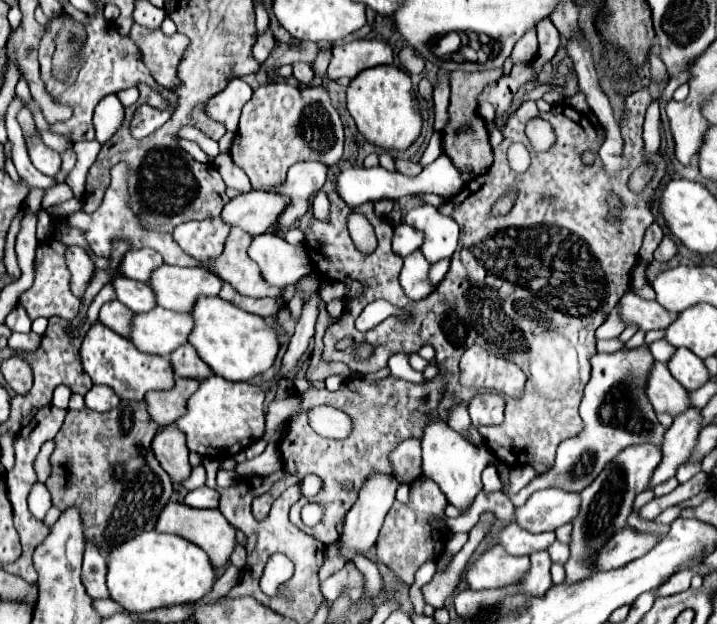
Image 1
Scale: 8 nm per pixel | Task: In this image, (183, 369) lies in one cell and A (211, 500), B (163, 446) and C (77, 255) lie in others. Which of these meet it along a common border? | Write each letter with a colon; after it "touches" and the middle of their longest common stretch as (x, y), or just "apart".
A: apart
B: apart
C: apart

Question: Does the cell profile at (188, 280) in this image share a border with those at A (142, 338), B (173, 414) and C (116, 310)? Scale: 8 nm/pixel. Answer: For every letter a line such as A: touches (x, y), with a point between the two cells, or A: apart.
A: touches (172, 309)
B: apart
C: apart

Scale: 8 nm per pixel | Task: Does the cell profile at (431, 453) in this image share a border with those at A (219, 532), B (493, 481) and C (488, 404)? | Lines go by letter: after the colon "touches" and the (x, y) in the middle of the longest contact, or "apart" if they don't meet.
A: apart
B: touches (481, 474)
C: touches (472, 443)

